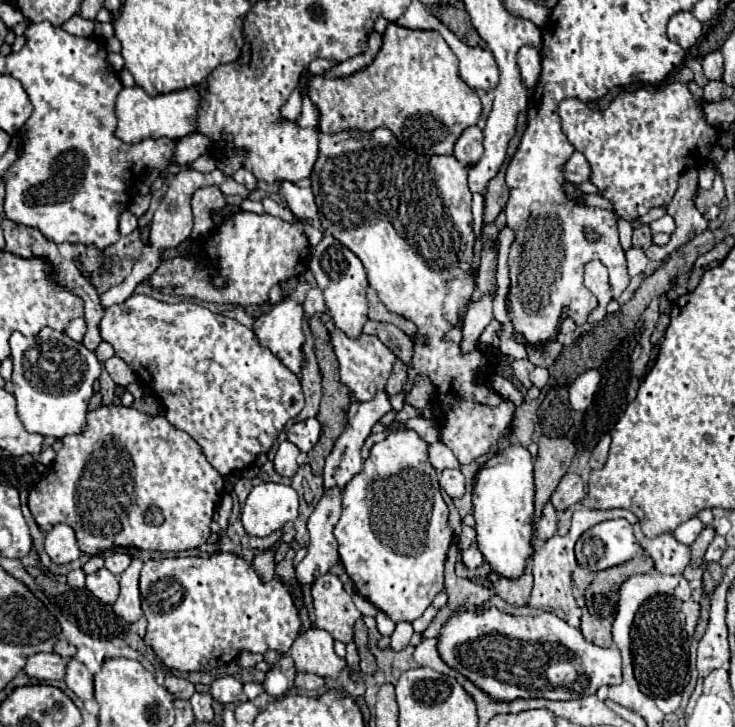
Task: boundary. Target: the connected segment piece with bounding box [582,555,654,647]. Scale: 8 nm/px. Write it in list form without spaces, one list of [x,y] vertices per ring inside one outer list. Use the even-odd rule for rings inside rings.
[[[636,555],[634,559],[630,559],[628,563],[624,565],[618,565],[618,567],[610,567],[606,571],[598,571],[592,585],[588,587],[586,591],[586,607],[584,607],[584,615],[582,615],[582,635],[598,645],[598,647],[612,647],[612,623],[614,623],[614,617],[616,617],[616,605],[618,605],[618,591],[620,591],[620,585],[632,577],[632,575],[638,575],[638,573],[650,573],[654,569],[654,561],[652,557],[640,557]]]

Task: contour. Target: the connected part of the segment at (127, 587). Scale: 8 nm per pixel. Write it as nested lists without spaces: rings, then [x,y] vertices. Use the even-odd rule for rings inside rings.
[[[132,559],[130,567],[120,575],[120,597],[112,605],[114,613],[122,617],[126,623],[136,623],[142,617],[140,591],[138,591],[140,569],[142,569],[142,561]]]

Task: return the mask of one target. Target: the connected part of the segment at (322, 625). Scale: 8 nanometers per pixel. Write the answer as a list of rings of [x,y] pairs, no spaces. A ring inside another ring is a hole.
[[[326,573],[322,575],[322,579],[318,579],[312,587],[312,601],[314,601],[314,627],[316,629],[324,629],[328,631],[336,641],[342,641],[342,643],[352,643],[354,641],[354,623],[362,617],[360,611],[354,607],[352,603],[352,597],[344,591],[344,585],[340,581],[340,577],[332,575],[332,573]]]

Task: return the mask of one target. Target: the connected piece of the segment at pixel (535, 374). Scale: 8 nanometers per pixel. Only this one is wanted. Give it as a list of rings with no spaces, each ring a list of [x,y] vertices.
[[[534,367],[530,371],[530,381],[532,381],[534,387],[542,389],[546,385],[546,381],[548,381],[548,369],[546,367]]]

